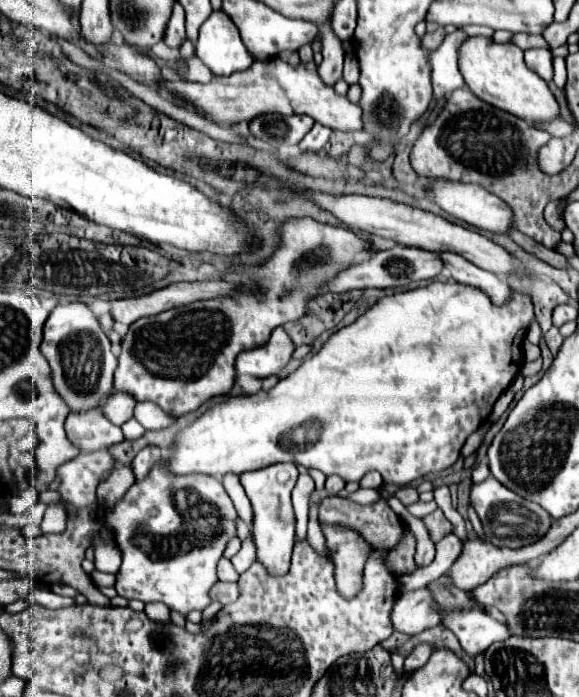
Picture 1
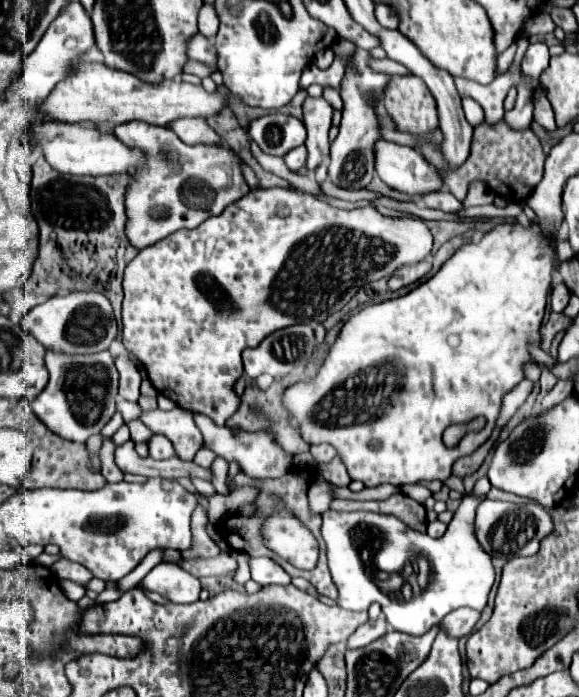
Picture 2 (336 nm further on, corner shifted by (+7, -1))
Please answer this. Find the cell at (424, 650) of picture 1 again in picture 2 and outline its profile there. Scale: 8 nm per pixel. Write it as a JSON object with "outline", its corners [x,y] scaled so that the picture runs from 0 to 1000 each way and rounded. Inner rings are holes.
{"outline":[[[791,872],[788,878],[777,878],[760,892],[760,901],[777,907],[777,912],[784,912],[784,915],[798,915],[798,912],[805,912],[805,910],[812,910],[819,904],[819,898],[829,890],[829,884],[832,884],[832,878],[826,878],[826,875]]]}

